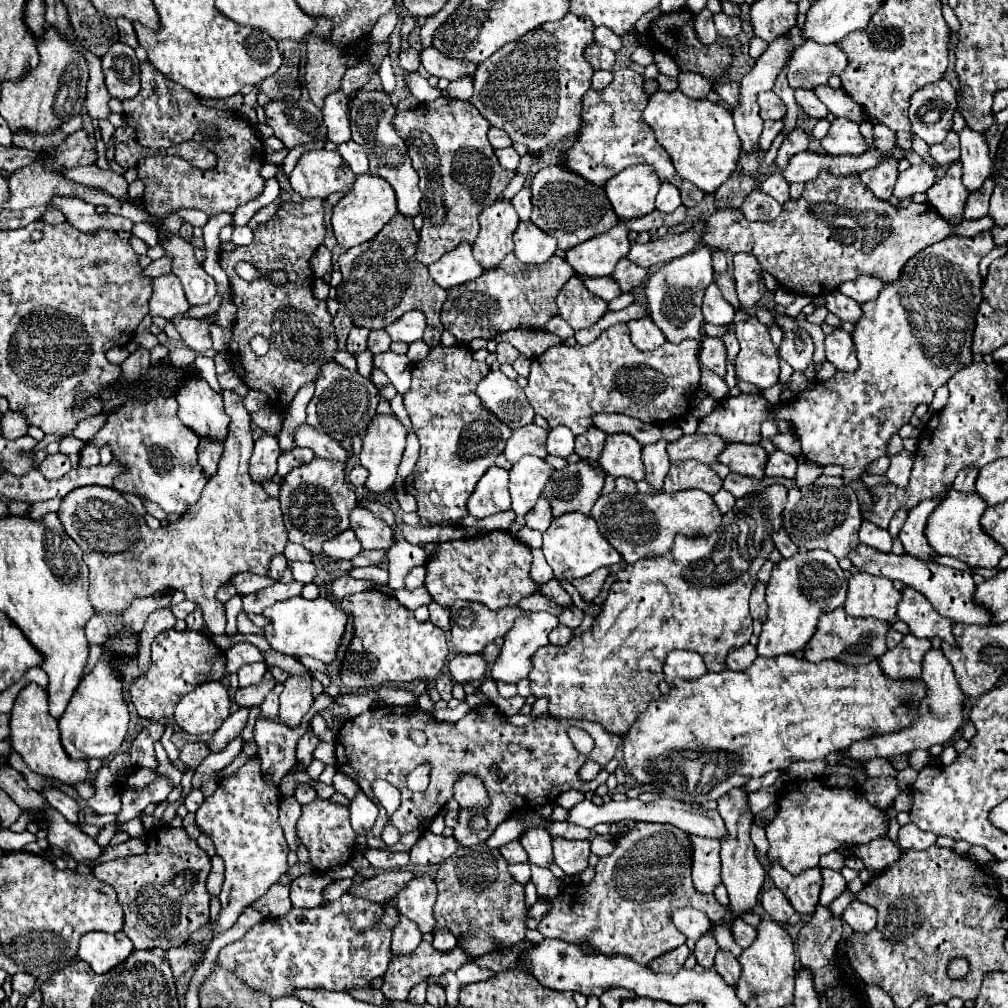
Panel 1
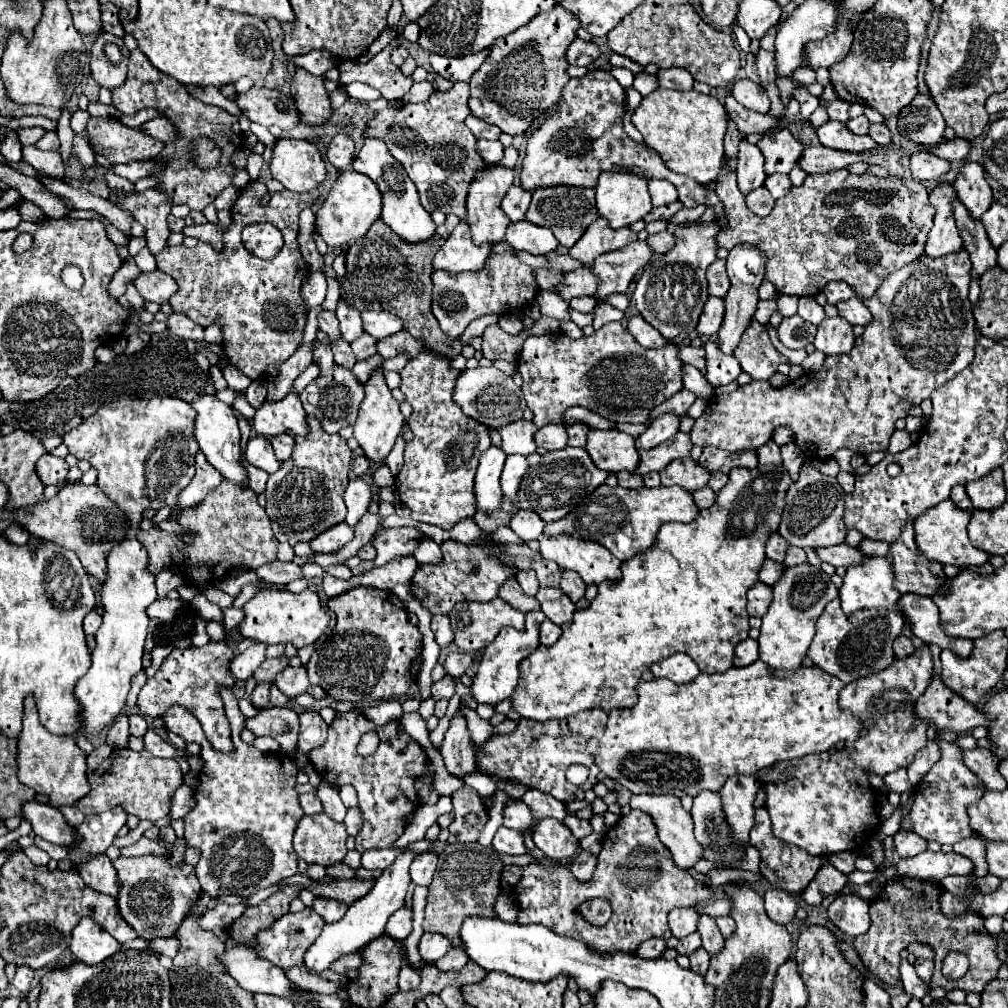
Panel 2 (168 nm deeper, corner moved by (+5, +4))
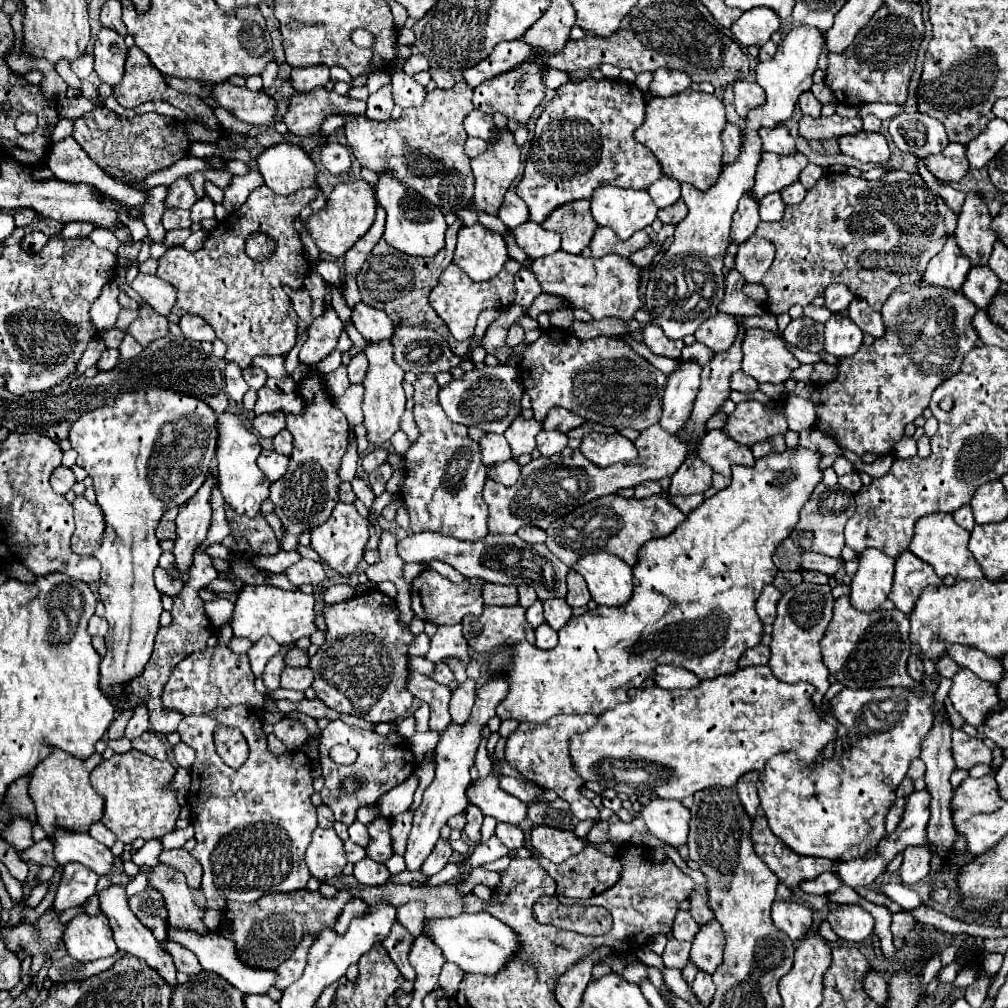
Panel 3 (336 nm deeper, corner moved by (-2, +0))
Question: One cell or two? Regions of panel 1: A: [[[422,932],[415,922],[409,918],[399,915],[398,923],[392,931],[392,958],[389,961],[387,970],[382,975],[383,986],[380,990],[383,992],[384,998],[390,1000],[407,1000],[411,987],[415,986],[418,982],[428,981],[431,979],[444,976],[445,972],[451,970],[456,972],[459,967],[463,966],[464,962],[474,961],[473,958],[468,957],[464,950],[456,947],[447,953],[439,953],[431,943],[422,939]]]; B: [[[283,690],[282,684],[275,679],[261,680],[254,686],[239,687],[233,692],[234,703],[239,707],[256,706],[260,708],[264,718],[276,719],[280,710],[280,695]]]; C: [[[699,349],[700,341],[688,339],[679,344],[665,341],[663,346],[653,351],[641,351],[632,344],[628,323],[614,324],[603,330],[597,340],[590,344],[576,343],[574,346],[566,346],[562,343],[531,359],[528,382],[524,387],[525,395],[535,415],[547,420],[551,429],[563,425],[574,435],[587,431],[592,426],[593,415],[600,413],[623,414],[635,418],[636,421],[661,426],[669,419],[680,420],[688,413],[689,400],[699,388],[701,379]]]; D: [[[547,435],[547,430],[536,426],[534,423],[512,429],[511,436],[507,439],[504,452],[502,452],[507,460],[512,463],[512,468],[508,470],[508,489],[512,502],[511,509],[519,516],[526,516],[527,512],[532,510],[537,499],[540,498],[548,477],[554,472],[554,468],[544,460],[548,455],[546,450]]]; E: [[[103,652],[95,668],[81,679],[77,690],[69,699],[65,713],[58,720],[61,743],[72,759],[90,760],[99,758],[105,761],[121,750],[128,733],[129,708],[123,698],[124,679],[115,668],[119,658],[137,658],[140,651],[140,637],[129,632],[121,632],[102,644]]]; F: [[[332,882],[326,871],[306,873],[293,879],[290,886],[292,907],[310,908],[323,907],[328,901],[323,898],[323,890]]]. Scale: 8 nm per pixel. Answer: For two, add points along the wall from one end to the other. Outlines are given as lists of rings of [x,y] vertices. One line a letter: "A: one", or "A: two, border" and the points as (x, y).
A: two, border (422, 939), (409, 953), (393, 955)
B: two, border (278, 684), (264, 697), (258, 706)
C: one
D: two, border (543, 459), (525, 454), (512, 464)
E: one
F: one

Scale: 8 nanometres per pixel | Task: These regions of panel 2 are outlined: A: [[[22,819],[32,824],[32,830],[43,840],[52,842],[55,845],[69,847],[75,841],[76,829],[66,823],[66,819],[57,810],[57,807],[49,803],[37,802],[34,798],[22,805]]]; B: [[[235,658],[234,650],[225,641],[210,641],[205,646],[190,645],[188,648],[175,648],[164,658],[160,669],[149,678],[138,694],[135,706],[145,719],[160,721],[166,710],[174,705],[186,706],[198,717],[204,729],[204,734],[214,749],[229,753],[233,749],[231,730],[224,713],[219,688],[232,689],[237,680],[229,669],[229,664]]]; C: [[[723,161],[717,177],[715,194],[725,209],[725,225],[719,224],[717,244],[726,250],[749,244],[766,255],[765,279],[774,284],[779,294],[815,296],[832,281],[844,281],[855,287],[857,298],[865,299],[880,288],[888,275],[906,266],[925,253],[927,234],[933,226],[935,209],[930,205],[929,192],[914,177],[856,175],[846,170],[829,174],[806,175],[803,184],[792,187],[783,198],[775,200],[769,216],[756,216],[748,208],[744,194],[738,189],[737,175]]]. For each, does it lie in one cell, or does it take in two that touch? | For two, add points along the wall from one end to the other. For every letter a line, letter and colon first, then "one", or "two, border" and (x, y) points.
A: one
B: one
C: one

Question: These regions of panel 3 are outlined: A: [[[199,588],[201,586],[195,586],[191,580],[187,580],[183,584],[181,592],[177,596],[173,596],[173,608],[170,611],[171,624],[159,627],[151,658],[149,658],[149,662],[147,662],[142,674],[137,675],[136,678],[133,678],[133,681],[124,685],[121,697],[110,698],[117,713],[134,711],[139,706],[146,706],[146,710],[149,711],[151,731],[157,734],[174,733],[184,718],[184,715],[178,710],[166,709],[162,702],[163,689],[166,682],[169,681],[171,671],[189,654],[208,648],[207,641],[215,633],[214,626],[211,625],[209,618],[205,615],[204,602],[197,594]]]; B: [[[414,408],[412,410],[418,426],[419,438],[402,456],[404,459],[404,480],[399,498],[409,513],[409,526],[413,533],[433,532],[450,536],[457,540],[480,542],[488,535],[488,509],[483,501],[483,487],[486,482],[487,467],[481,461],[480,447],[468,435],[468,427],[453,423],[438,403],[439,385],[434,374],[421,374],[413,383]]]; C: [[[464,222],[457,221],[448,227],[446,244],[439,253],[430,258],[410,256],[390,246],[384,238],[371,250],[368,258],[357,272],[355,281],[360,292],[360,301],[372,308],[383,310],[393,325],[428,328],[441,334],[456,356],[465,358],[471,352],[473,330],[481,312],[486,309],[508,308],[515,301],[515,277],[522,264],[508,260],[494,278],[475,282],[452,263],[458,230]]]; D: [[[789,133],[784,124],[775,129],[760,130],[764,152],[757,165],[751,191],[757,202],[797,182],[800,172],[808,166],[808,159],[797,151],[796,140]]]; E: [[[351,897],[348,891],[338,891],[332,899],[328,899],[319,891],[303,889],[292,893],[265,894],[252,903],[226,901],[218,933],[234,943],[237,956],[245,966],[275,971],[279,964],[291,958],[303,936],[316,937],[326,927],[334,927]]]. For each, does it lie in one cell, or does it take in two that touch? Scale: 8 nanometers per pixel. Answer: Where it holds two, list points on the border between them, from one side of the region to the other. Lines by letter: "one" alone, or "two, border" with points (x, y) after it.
A: one
B: one
C: two, border (451, 263), (438, 275), (427, 301), (458, 340), (465, 341), (472, 336)
D: two, border (764, 152), (769, 151), (781, 154), (797, 152)
E: one

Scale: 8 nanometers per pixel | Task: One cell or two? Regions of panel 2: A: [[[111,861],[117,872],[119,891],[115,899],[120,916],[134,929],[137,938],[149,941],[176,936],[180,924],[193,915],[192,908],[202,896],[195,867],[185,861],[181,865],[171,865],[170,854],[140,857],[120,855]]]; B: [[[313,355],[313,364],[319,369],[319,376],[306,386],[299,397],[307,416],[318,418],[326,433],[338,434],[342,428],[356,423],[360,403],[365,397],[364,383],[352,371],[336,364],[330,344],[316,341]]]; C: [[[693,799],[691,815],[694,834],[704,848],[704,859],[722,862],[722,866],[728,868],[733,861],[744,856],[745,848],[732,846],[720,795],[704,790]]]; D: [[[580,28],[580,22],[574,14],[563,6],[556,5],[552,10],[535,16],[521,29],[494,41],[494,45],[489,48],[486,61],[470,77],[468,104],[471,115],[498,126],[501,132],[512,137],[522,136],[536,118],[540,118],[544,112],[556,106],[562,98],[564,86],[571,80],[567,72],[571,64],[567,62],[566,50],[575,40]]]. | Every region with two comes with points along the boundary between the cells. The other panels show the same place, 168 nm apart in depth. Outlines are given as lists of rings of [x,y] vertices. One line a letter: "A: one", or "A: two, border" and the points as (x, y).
A: one
B: one
C: one
D: one

